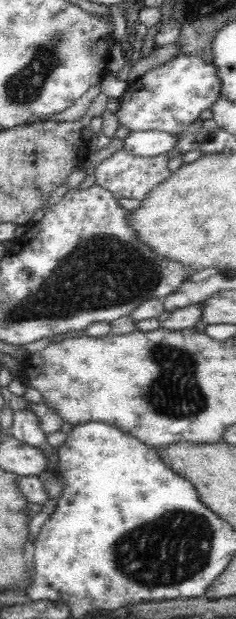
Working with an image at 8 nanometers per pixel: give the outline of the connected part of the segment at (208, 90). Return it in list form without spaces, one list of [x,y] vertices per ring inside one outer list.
[[[177,55],[128,83],[114,114],[118,127],[127,128],[129,133],[156,130],[177,136],[198,119],[202,110],[217,102],[220,92],[220,80],[212,63],[201,60],[199,56]]]

